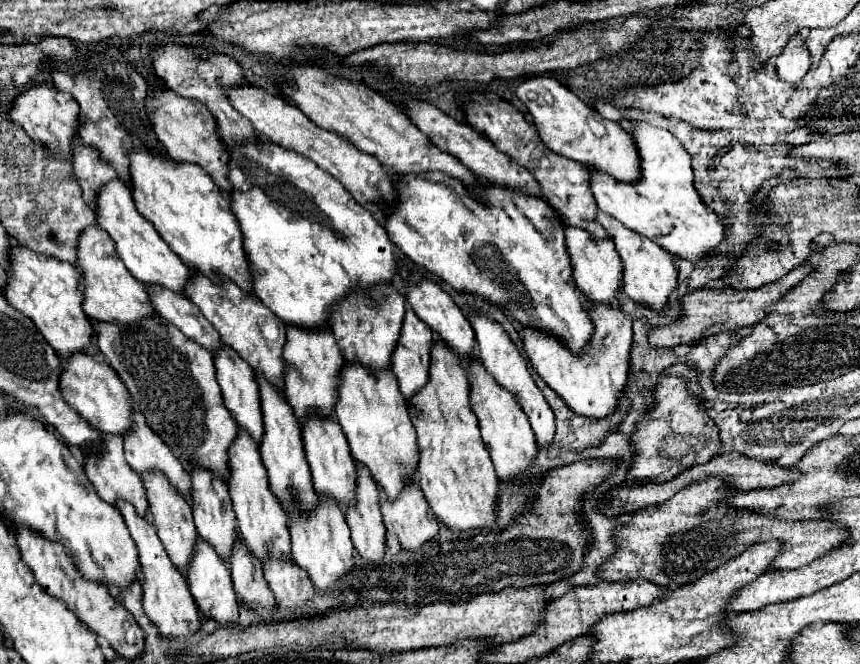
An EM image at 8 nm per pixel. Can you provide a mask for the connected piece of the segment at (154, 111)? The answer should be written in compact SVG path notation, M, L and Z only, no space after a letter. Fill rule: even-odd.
M163 89L163 91L151 91L149 93L149 97L145 99L145 109L149 113L149 121L153 125L155 137L165 145L167 155L171 159L195 163L209 173L209 177L213 179L213 183L219 189L223 189L223 191L231 189L231 185L227 181L229 155L225 151L221 137L217 135L215 119L209 113L209 109L205 109L205 105L201 105L199 101L181 97L181 95L173 93L171 89Z

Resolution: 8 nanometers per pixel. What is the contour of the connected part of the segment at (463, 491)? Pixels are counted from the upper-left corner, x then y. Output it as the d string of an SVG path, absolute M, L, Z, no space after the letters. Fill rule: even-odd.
M439 337L433 343L429 385L413 397L417 417L411 417L417 431L421 457L417 463L419 485L435 517L449 529L493 529L497 507L497 475L491 457L481 441L477 417L469 407L469 379L461 359Z

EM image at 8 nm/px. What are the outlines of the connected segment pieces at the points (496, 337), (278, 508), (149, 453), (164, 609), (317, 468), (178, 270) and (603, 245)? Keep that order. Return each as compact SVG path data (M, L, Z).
M471 311L467 315L467 319L471 321L473 325L473 331L477 335L477 347L479 347L479 359L483 361L485 369L495 377L495 381L505 387L507 391L511 391L515 395L515 399L519 401L521 409L525 411L525 415L529 417L529 423L535 431L535 437L537 437L537 443L539 445L547 445L551 439L553 439L553 433L555 433L555 415L551 411L551 407L547 405L543 393L539 391L539 387L535 385L529 369L527 369L527 363L523 359L523 355L517 351L515 343L509 339L509 335L505 333L505 329L493 319L493 317L487 317L487 315L481 315L477 311Z
M239 429L237 441L229 447L229 495L233 499L233 511L237 515L237 527L239 533L247 545L247 549L259 557L261 561L269 557L281 557L291 559L291 537L289 537L289 515L285 507L279 503L277 495L269 489L267 471L263 469L261 457L259 457L259 445L253 441L253 437Z
M133 411L133 431L129 431L123 441L125 441L125 459L127 463L141 475L149 469L163 471L169 477L169 483L185 497L189 497L191 491L191 475L183 467L177 457L173 457L171 449L157 437L147 425L145 417L137 411Z
M117 501L117 509L121 511L125 525L139 549L139 563L141 563L141 583L143 583L143 609L147 613L147 617L157 625L159 633L163 637L179 637L179 639L187 639L191 637L199 627L199 611L195 605L195 599L187 587L185 577L181 575L181 571L171 563L161 539L157 537L155 527L151 525L149 519L143 519L137 515L137 511L133 509L133 505L125 503L125 501Z
M333 417L329 421L309 421L309 425L301 425L305 457L311 467L313 487L317 493L331 495L339 501L341 507L355 501L355 461L351 457L347 439L341 431L341 425Z
M115 177L101 187L101 191L97 193L95 217L97 225L103 231L107 231L109 237L113 239L119 259L125 263L125 267L135 279L139 279L145 285L163 285L175 293L185 291L185 285L191 277L189 267L185 267L183 261L169 249L169 245L153 229L153 225L137 213L135 201L131 197L131 187L125 181Z
M565 227L565 247L573 265L573 279L583 295L591 297L593 301L607 301L617 303L617 293L621 293L621 259L615 251L613 241L609 239L595 239L585 229L579 227Z

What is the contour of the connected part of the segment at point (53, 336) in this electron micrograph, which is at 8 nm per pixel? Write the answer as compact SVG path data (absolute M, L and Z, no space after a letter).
M17 243L11 245L9 257L13 253L13 267L7 273L3 295L17 311L31 317L45 341L57 351L61 361L67 361L73 353L83 351L91 337L91 323L81 307L83 299L83 279L81 271L55 257L35 253Z

